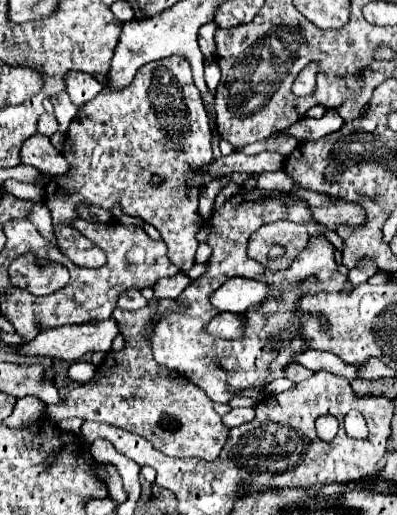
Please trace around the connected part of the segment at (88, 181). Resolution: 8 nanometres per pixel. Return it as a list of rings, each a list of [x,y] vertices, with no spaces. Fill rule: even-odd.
[[[171,55],[171,57],[167,57],[167,59],[159,59],[157,63],[147,63],[147,67],[141,67],[141,69],[139,69],[139,75],[135,75],[135,79],[131,81],[131,85],[127,85],[127,87],[121,89],[121,91],[111,91],[109,87],[103,89],[93,101],[89,101],[87,105],[83,105],[83,107],[79,109],[77,117],[71,121],[71,125],[69,125],[69,129],[67,129],[67,133],[65,133],[65,145],[63,145],[65,151],[63,151],[63,157],[65,157],[67,163],[69,163],[69,171],[67,171],[65,175],[51,177],[49,183],[45,185],[45,205],[49,207],[51,217],[53,217],[53,229],[55,229],[55,237],[57,237],[57,247],[59,247],[73,263],[77,263],[77,265],[101,267],[101,265],[105,263],[103,251],[101,251],[99,247],[95,247],[95,243],[91,243],[87,237],[83,237],[75,227],[71,227],[71,221],[79,217],[79,215],[77,215],[77,207],[79,207],[79,205],[87,205],[87,207],[91,207],[91,205],[101,205],[101,209],[107,209],[107,211],[111,211],[115,205],[119,205],[123,213],[133,215],[133,217],[141,217],[141,219],[145,219],[147,223],[151,223],[155,229],[159,229],[161,238],[165,241],[165,245],[167,245],[167,255],[169,255],[171,263],[177,265],[179,271],[183,271],[183,273],[189,271],[189,269],[195,265],[195,251],[197,251],[197,237],[195,237],[195,235],[199,233],[201,223],[203,223],[203,217],[201,217],[199,211],[197,211],[197,207],[199,207],[199,195],[201,195],[201,189],[213,181],[211,173],[201,173],[203,167],[207,167],[207,165],[213,161],[213,157],[211,157],[211,137],[213,137],[213,135],[211,135],[211,129],[209,129],[209,119],[207,119],[205,109],[203,109],[201,95],[199,95],[199,91],[197,91],[197,87],[195,87],[195,83],[193,83],[191,67],[189,67],[189,63],[187,63],[183,57]],[[153,179],[161,179],[161,181],[155,185]]]

